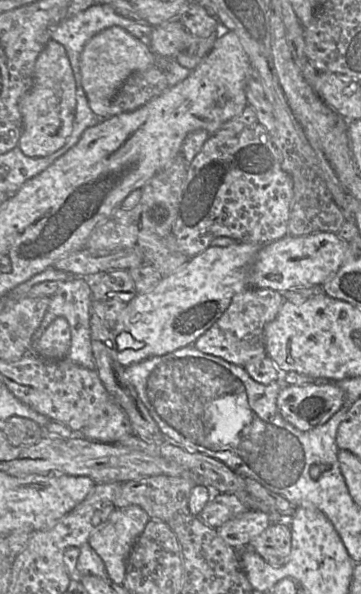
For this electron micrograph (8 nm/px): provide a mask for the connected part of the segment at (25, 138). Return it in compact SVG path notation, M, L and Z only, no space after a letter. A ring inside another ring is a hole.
M50 39L34 67L33 84L18 101L22 131L17 144L25 156L42 158L59 150L73 128L76 107L76 83L65 48Z

